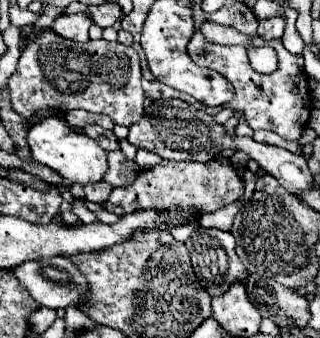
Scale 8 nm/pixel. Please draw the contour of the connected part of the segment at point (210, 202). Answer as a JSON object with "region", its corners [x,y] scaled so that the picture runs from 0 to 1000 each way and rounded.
{"region":[[[669,470],[659,482],[547,482],[503,476],[472,500],[434,506],[434,524],[416,547],[384,559],[353,559],[328,618],[359,636],[397,636],[422,618],[453,612],[616,612],[634,630],[666,630],[709,601],[741,595],[766,565],[766,541],[747,506],[722,488],[716,470]]]}

